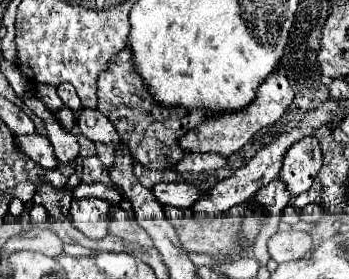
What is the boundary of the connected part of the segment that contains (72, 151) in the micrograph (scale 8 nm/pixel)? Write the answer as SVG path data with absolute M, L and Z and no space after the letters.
M37 97L25 99L25 105L45 123L47 139L49 139L51 145L53 145L55 157L57 157L59 161L63 161L63 163L73 161L73 159L79 155L79 145L77 145L75 135L71 135L69 131L65 131L63 125L61 125L61 121L57 119L57 115L51 113Z

